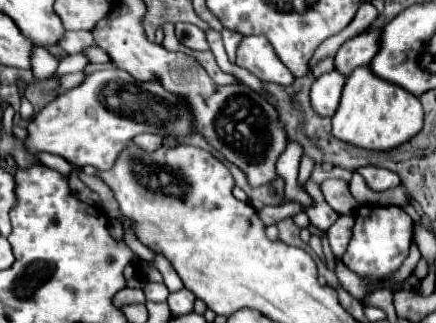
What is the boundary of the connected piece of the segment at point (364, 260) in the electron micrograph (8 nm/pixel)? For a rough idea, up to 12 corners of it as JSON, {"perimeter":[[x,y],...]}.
{"perimeter":[[360,205],[342,263],[394,275],[412,245],[402,207]]}

